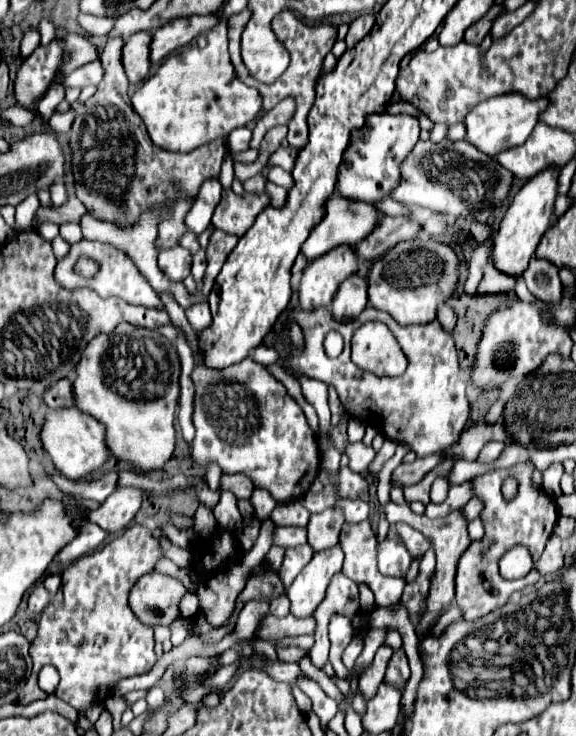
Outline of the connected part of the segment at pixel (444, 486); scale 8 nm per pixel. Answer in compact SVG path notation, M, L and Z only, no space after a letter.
M437 478L431 486L431 502L433 504L441 504L445 498L447 498L447 490L449 490L449 484L445 478Z

